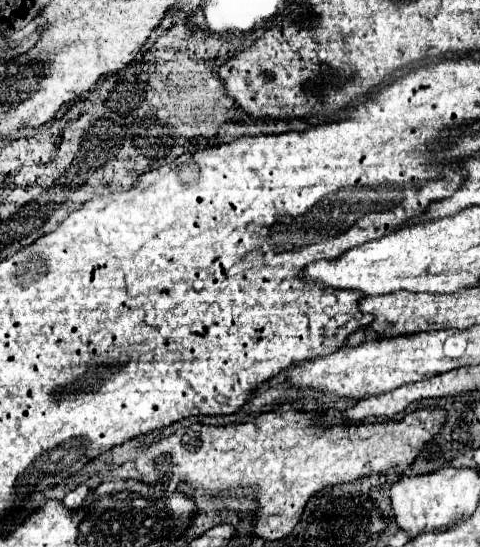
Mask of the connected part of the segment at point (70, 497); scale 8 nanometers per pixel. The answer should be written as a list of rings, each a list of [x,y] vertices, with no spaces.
[[[80,485],[80,487],[76,487],[74,491],[70,491],[70,493],[64,497],[64,503],[66,503],[66,507],[70,507],[70,509],[76,509],[76,507],[80,507],[80,505],[82,505],[82,501],[86,499],[88,491],[90,491],[90,487],[88,487],[88,485]]]

